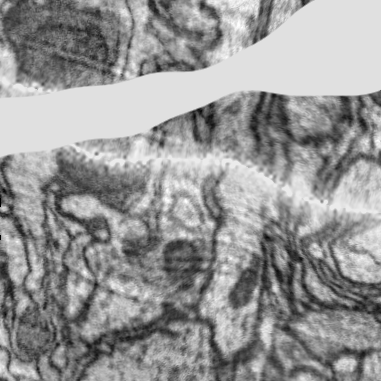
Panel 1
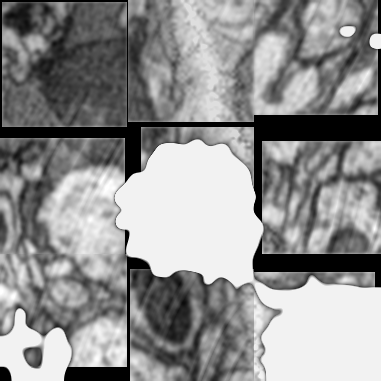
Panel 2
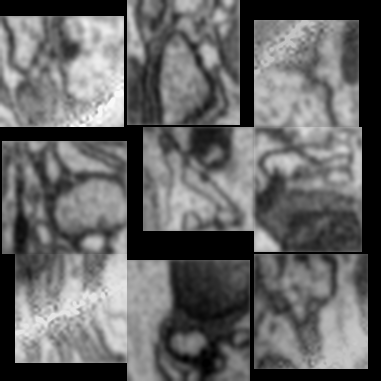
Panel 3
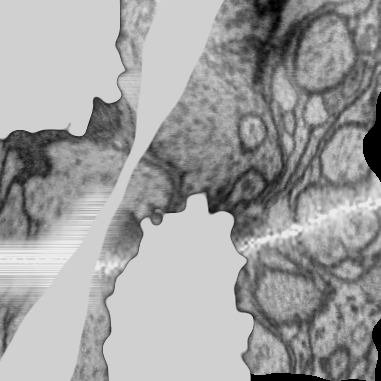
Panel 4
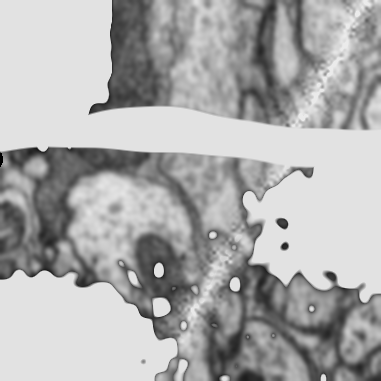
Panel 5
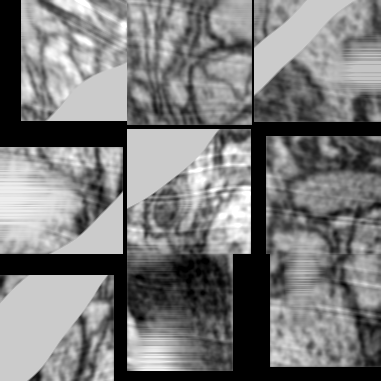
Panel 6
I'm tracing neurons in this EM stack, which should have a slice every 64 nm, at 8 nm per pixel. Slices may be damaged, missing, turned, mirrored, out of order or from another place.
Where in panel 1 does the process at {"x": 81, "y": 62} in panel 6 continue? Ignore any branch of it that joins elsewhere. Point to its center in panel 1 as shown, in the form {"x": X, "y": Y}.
{"x": 134, "y": 291}

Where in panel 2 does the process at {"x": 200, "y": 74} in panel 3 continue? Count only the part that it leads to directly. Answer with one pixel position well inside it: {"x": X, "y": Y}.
{"x": 333, "y": 18}

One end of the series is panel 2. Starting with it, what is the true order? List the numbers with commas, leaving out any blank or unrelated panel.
2, 5, 4, 6, 1, 3

